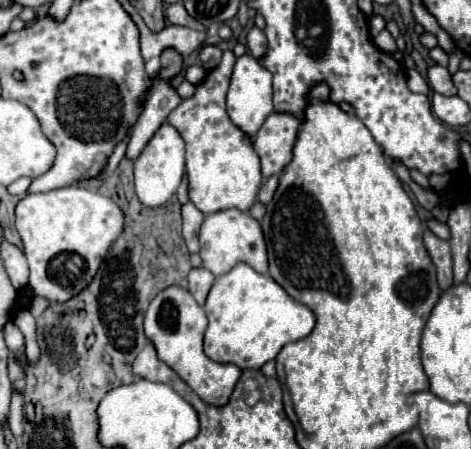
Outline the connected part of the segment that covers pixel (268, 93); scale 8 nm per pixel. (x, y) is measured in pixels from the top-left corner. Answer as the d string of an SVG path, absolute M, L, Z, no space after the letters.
M242 55L236 65L234 65L234 73L232 73L232 83L228 89L228 115L232 119L232 123L242 129L248 137L254 137L258 133L258 129L262 127L262 123L266 121L268 115L274 113L272 107L272 75L268 69L264 69L252 55Z

